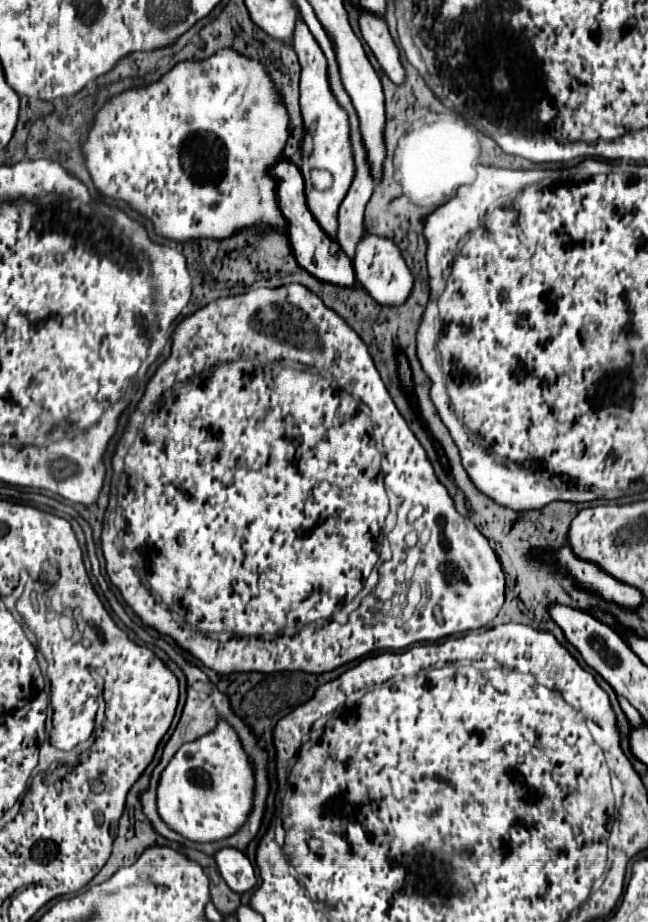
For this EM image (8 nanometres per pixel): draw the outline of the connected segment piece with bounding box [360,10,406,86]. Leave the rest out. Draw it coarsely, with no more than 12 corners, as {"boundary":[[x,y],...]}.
{"boundary":[[360,10],[362,38],[396,86],[406,82],[402,54],[382,18]]}

